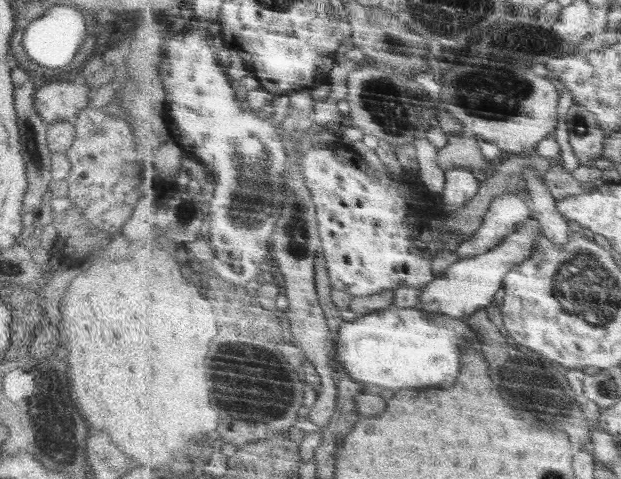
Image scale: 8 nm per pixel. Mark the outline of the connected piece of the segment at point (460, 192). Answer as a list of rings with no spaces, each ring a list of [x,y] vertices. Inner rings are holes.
[[[470,168],[450,169],[446,172],[446,177],[446,190],[442,193],[444,207],[462,209],[479,194],[481,183]]]

